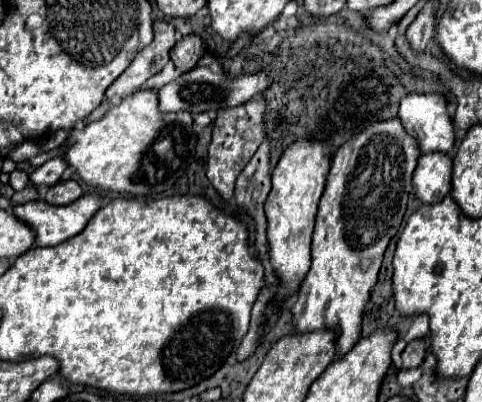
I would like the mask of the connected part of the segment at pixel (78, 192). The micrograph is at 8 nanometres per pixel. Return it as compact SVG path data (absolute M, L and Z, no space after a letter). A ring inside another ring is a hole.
M62 180L60 184L48 188L44 200L52 206L66 206L72 204L74 200L78 200L82 196L82 188L76 180Z

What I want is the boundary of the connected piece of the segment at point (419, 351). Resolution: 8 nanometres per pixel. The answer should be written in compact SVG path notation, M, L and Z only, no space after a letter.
M414 340L410 342L404 352L402 352L402 366L400 370L410 370L410 368L418 368L424 360L424 354L426 354L426 342L424 340Z

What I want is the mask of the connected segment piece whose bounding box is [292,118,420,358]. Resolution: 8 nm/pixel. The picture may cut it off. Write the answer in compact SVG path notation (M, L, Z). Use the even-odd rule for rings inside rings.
M396 118L368 126L332 156L330 174L316 214L312 268L292 306L292 324L298 334L316 330L334 332L338 328L336 358L348 354L360 340L362 312L376 284L384 250L402 224L418 158L420 150L416 150L416 142L404 134Z

